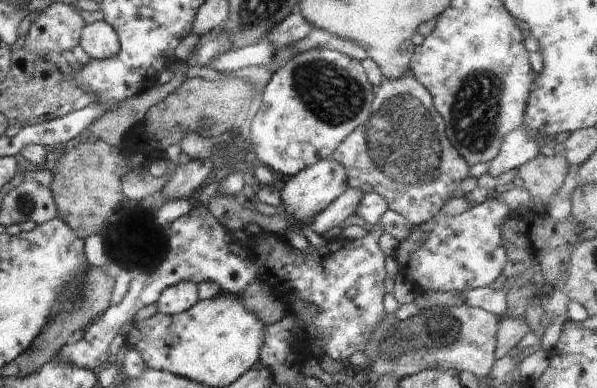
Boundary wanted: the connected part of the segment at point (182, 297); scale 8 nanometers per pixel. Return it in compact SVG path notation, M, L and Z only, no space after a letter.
M180 282L167 287L158 298L158 313L173 316L188 311L200 301L198 285L192 282Z

